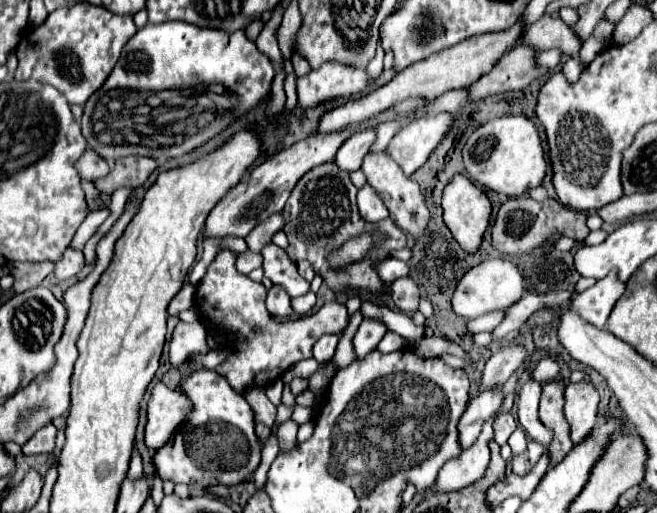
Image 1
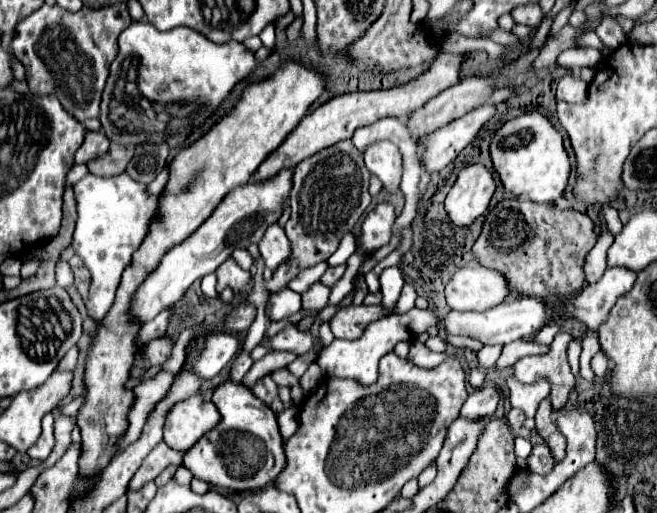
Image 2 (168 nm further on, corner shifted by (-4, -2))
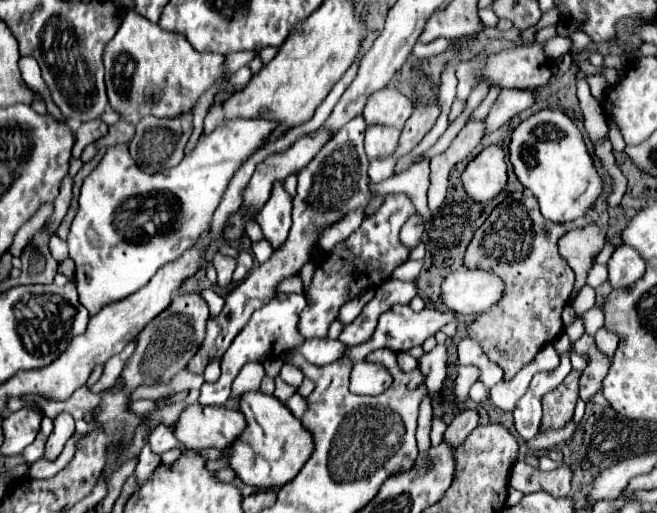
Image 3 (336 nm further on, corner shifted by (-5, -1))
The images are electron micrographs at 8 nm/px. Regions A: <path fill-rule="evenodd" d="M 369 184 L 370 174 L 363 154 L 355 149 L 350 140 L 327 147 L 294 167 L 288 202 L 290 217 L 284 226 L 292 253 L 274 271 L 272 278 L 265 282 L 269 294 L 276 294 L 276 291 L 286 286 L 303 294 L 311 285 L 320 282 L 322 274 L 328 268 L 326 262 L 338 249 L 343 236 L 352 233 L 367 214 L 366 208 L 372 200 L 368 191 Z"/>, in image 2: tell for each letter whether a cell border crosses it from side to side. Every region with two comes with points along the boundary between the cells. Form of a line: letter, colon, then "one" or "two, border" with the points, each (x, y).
A: two, border (325, 262), (321, 261), (301, 270), (285, 285)

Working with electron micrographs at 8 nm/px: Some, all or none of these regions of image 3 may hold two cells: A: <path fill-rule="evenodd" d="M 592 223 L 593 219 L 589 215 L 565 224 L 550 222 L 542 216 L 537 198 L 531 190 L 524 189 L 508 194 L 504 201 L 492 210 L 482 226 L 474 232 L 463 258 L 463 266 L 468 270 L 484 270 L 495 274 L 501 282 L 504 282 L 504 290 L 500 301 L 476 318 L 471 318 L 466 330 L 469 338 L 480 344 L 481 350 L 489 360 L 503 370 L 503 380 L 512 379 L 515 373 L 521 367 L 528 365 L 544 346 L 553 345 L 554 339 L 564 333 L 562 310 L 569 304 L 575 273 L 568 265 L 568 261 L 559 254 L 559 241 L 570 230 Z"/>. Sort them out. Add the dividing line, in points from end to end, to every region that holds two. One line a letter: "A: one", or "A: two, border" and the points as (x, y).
A: one

